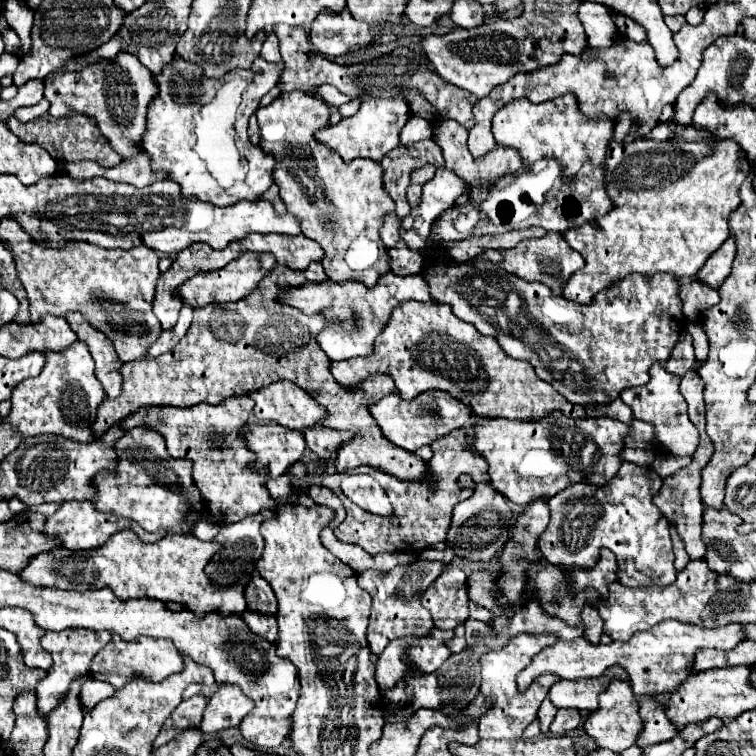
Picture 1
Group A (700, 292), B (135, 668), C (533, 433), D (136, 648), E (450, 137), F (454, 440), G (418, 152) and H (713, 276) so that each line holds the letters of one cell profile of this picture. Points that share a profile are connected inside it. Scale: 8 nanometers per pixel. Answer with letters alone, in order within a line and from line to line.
A
B D
C
E
F
G
H

